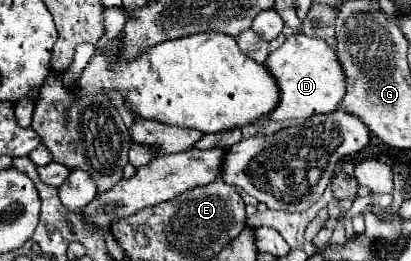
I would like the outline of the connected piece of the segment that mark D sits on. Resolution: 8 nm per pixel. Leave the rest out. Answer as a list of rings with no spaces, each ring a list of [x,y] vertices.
[[[304,33],[288,35],[284,45],[268,55],[266,65],[280,85],[280,103],[270,113],[274,121],[304,121],[318,113],[334,113],[346,93],[344,69],[336,57],[336,49],[318,37]]]

